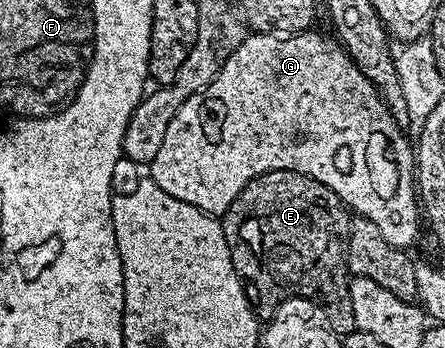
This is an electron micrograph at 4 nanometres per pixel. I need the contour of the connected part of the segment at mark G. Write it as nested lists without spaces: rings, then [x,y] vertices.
[[[309,31],[291,35],[277,35],[275,33],[248,35],[242,44],[228,56],[226,63],[218,71],[214,83],[210,83],[198,95],[186,99],[186,103],[182,103],[178,115],[174,115],[174,119],[170,119],[170,128],[166,130],[162,148],[158,150],[158,155],[154,155],[152,160],[150,179],[154,183],[158,183],[158,187],[162,187],[162,191],[166,191],[166,195],[174,195],[174,199],[190,203],[204,213],[222,215],[254,178],[262,176],[263,173],[272,173],[276,169],[289,169],[295,173],[310,175],[314,179],[318,179],[318,183],[330,187],[330,191],[337,193],[341,202],[353,214],[366,217],[372,223],[377,224],[378,229],[382,231],[382,237],[388,243],[396,249],[407,250],[408,245],[414,244],[416,236],[420,233],[420,213],[422,217],[422,209],[418,204],[418,177],[414,172],[416,159],[413,142],[411,145],[404,138],[405,130],[392,118],[392,113],[384,104],[380,92],[374,87],[374,83],[370,83],[370,79],[366,79],[366,75],[362,75],[360,68],[350,60],[348,54],[331,36],[329,36],[330,38],[323,37],[322,34],[316,32]]]

